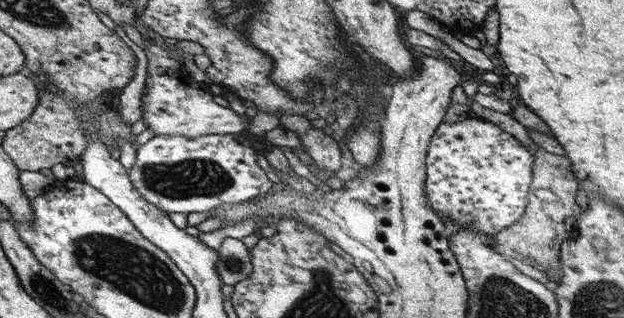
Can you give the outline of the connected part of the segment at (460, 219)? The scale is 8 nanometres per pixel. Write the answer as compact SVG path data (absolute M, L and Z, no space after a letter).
M478 117L450 123L442 121L426 145L423 183L426 203L438 214L440 220L445 221L448 218L456 228L470 228L471 232L478 235L492 237L506 226L514 224L524 212L529 196L532 164L534 155L512 134L502 131L502 128L492 122Z

